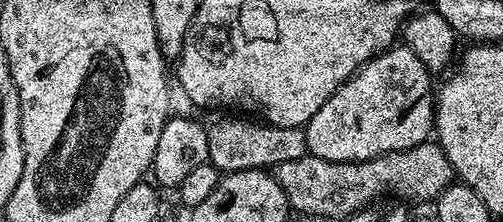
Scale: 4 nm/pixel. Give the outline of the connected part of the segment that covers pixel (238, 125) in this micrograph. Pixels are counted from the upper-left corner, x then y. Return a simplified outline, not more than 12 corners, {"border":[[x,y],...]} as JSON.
{"border":[[249,116],[207,129],[208,161],[232,172],[306,154],[302,127]]}

